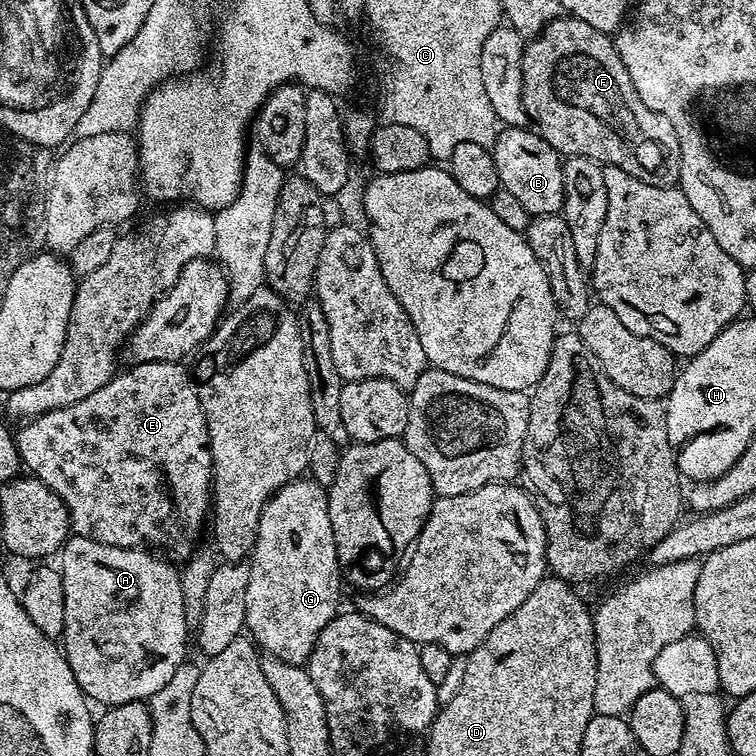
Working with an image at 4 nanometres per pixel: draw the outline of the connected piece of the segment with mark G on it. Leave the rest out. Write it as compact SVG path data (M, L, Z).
M301 478L291 480L275 492L260 515L248 568L245 625L251 639L269 656L282 662L307 665L318 634L326 630L341 607L342 573L336 557L334 530L330 526L325 485Z

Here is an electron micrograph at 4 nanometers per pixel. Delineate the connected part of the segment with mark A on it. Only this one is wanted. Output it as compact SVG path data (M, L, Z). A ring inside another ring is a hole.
M69 535L64 547L58 553L58 571L62 578L62 590L66 598L66 635L62 640L62 651L65 658L70 662L70 670L74 670L74 678L84 689L84 695L89 701L100 703L100 706L111 706L115 703L125 704L135 700L144 702L151 698L162 686L170 681L174 672L178 670L180 664L185 663L184 648L180 645L180 636L187 634L190 624L182 618L183 594L181 573L175 563L169 562L163 555L153 554L144 548L119 548L102 544L97 540L82 538L81 536Z

